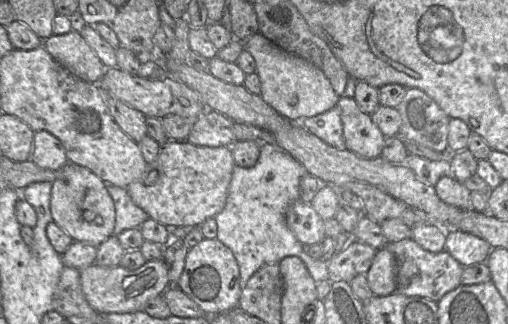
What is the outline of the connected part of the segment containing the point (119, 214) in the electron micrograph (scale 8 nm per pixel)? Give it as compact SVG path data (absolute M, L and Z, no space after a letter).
M107 184L107 190L115 205L114 235L131 228L140 228L149 218L148 214L131 199L127 188Z

